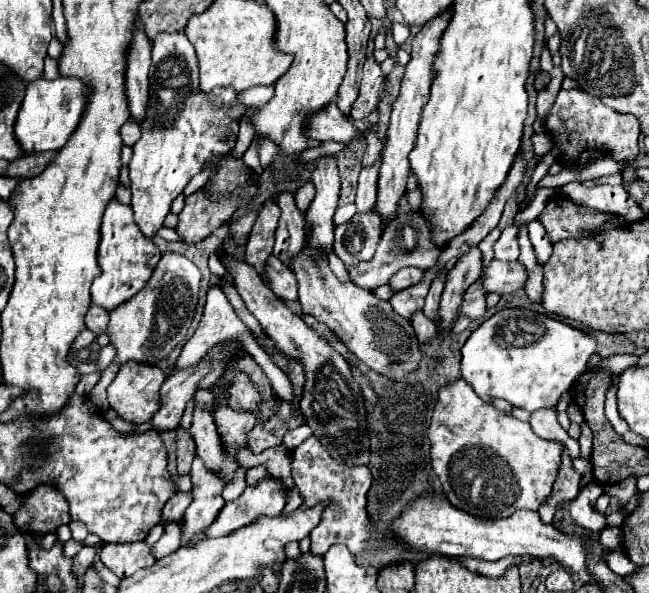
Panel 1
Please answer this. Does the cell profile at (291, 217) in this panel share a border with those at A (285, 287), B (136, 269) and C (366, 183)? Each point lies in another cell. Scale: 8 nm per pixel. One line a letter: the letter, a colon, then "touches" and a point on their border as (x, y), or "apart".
A: touches (279, 259)
B: apart
C: apart

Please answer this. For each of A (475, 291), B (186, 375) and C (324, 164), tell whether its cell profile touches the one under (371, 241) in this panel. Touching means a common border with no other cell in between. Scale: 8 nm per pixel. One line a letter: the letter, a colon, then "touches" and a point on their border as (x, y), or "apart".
A: apart
B: apart
C: touches (333, 238)

